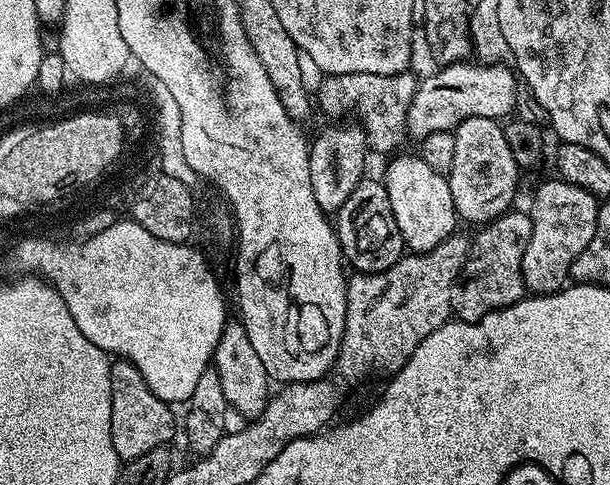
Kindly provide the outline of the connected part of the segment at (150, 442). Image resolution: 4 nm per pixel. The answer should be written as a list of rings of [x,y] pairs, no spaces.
[[[117,359],[109,366],[111,375],[111,447],[115,447],[118,462],[128,463],[139,459],[139,455],[147,455],[147,451],[168,446],[173,437],[173,428],[178,428],[179,421],[173,418],[170,402],[159,399],[151,387],[147,387],[147,379],[139,375],[139,367],[124,359]]]

